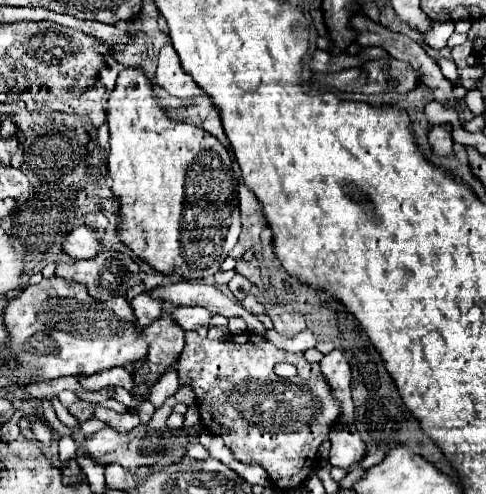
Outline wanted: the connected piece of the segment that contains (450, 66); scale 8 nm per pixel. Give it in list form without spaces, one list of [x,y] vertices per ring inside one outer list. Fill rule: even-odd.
[[[439,60],[439,66],[441,66],[443,76],[445,76],[447,80],[451,80],[453,84],[459,84],[459,82],[457,82],[457,80],[459,80],[459,76],[457,76],[457,66],[455,66],[451,60]]]

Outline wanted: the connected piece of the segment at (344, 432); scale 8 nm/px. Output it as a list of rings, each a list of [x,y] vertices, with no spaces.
[[[335,424],[331,428],[329,440],[331,440],[329,462],[331,466],[343,468],[343,470],[351,470],[355,464],[359,464],[367,452],[367,446],[361,440],[361,434],[355,426],[339,428],[339,424]]]

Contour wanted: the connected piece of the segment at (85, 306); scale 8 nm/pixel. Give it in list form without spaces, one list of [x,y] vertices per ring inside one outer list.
[[[61,276],[43,278],[39,284],[27,286],[15,300],[11,300],[11,306],[7,306],[5,320],[11,330],[11,342],[15,342],[15,354],[19,354],[19,362],[23,362],[27,370],[39,374],[39,380],[53,380],[59,376],[91,376],[115,366],[133,372],[137,364],[145,360],[149,350],[141,326],[135,322],[135,312],[125,296],[101,302],[89,296],[85,284],[71,282]]]

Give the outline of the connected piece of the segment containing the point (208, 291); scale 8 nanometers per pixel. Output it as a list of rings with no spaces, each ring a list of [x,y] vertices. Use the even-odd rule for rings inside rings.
[[[175,282],[161,284],[155,290],[159,298],[167,298],[173,306],[207,306],[215,314],[229,318],[243,318],[247,322],[247,330],[253,334],[263,334],[263,324],[259,316],[247,312],[243,304],[235,296],[223,294],[215,284],[209,282]]]

